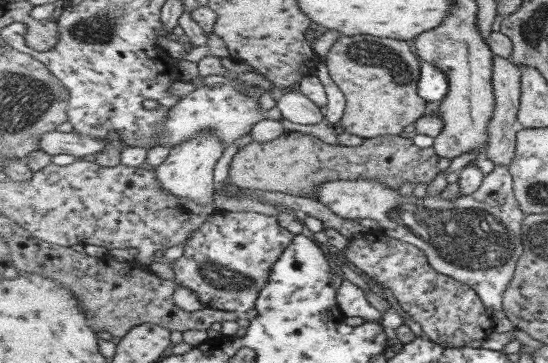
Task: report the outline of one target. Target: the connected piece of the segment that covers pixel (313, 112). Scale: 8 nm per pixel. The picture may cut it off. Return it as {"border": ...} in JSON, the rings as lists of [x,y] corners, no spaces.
{"border":[[[296,89],[283,91],[275,106],[283,120],[291,120],[295,124],[319,124],[326,118],[324,110]]]}

